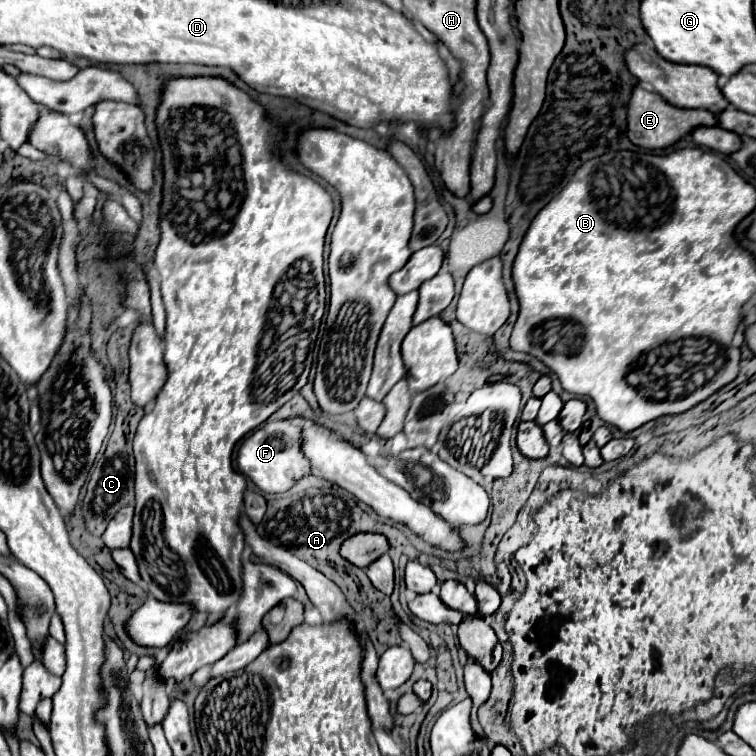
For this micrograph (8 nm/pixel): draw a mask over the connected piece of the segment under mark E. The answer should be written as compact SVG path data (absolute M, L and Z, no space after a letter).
M643 86L633 88L631 104L629 104L629 116L627 116L627 138L647 150L665 150L673 146L677 140L681 140L685 134L693 132L697 126L717 126L717 116L707 110L683 110L667 104L657 92L645 90Z

